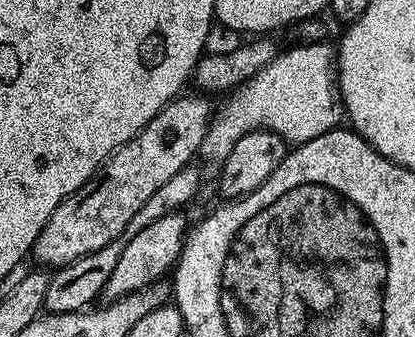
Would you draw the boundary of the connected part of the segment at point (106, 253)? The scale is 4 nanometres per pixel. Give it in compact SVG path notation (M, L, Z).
M195 163L185 166L181 171L177 171L177 175L173 175L173 179L169 179L169 183L165 183L165 187L153 191L153 195L149 195L148 201L137 210L137 215L133 215L133 219L129 219L129 223L125 223L125 231L121 231L121 235L116 241L101 247L101 251L93 251L89 255L77 259L72 265L65 265L61 269L54 270L47 282L43 300L46 312L77 313L86 310L90 306L87 304L94 297L98 298L103 292L105 283L109 283L109 275L113 275L113 267L117 267L117 259L121 259L121 251L125 251L125 243L129 243L129 239L133 239L133 235L137 235L137 231L141 231L141 227L149 227L149 223L161 219L166 213L182 210L184 208L182 205L189 204L198 195L199 184L202 183L203 177L199 174L197 166L198 164Z

